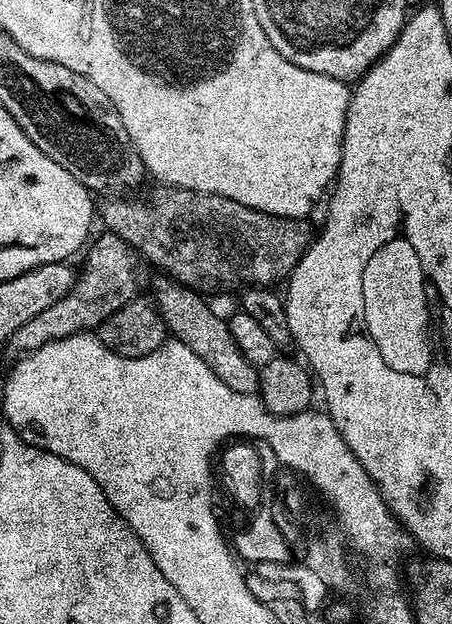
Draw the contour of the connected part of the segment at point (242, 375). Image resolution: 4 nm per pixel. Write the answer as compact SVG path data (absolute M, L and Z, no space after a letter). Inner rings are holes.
M159 277L155 283L155 296L153 302L155 308L161 313L168 332L178 342L189 345L213 373L217 373L217 381L229 385L237 393L254 395L259 389L259 368L254 367L251 362L237 349L237 341L233 341L233 333L227 328L227 319L219 316L200 292L186 287L174 277Z

